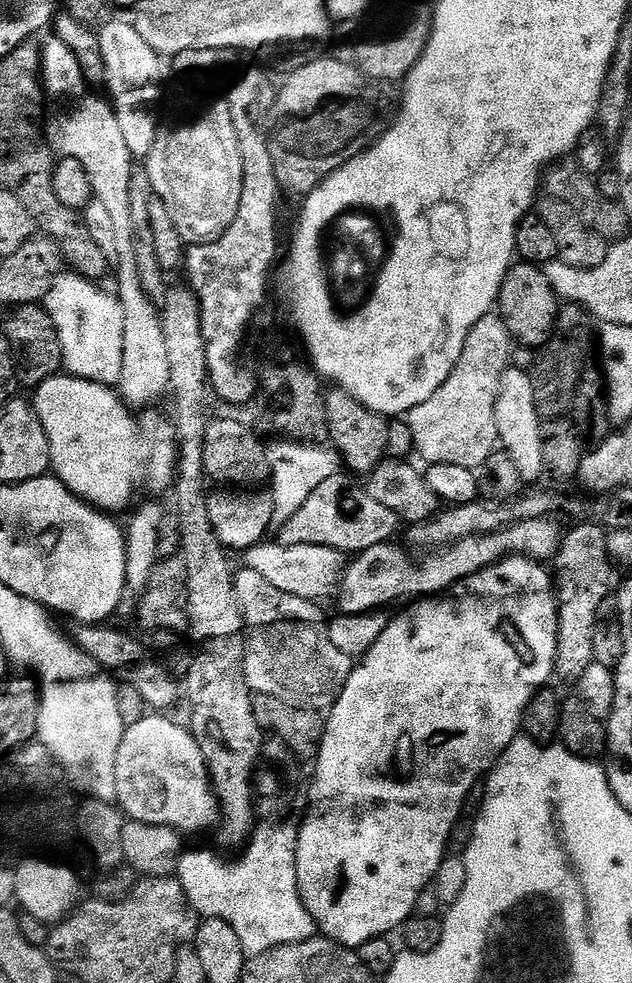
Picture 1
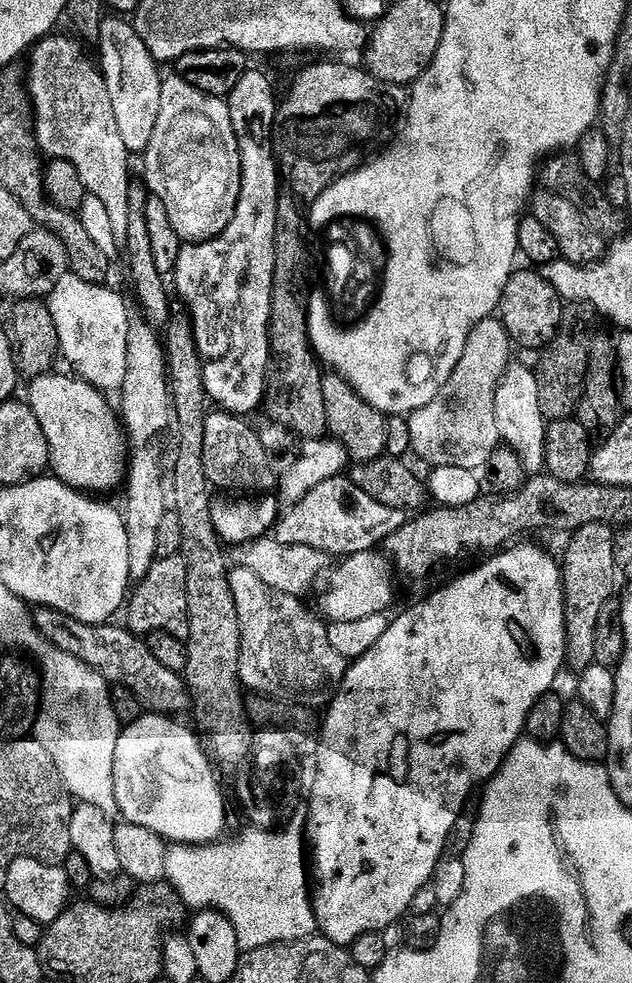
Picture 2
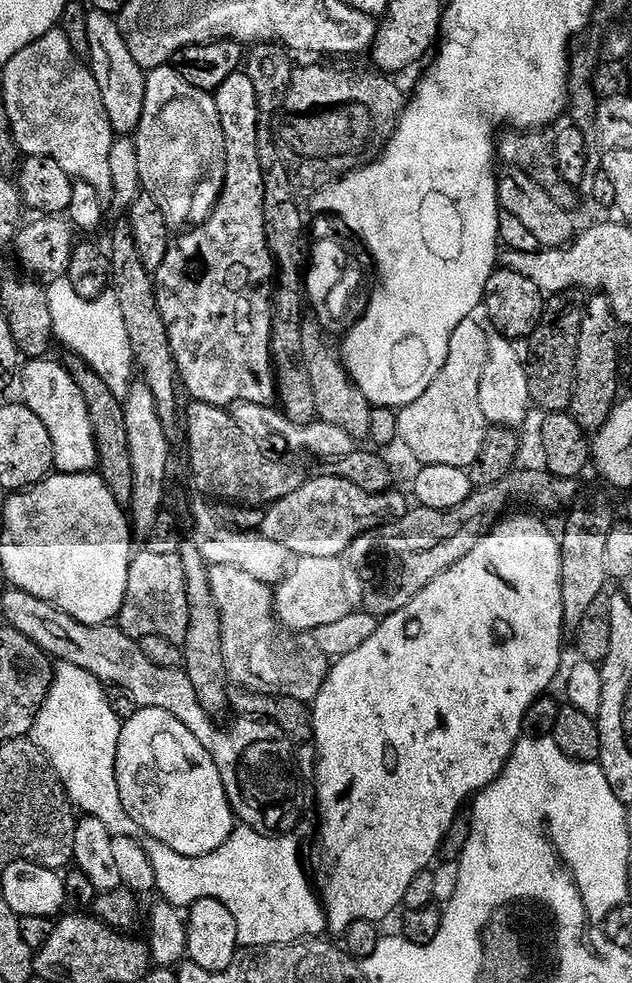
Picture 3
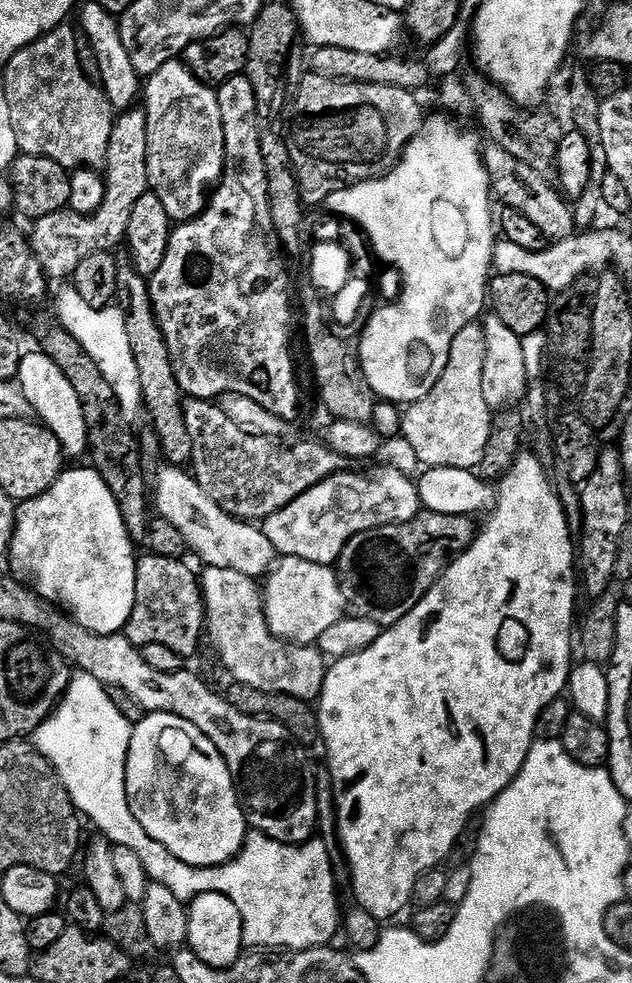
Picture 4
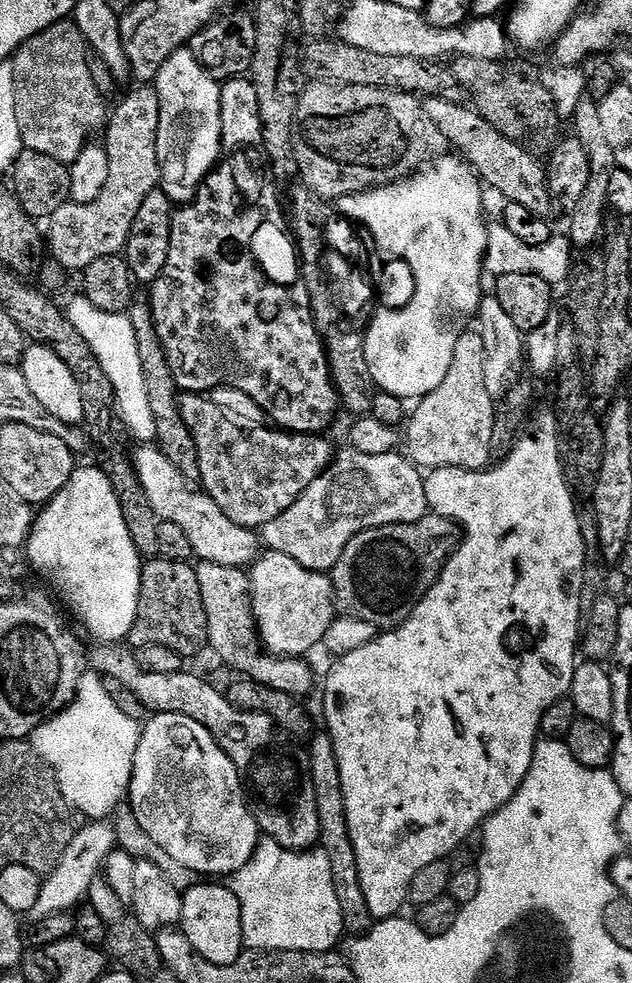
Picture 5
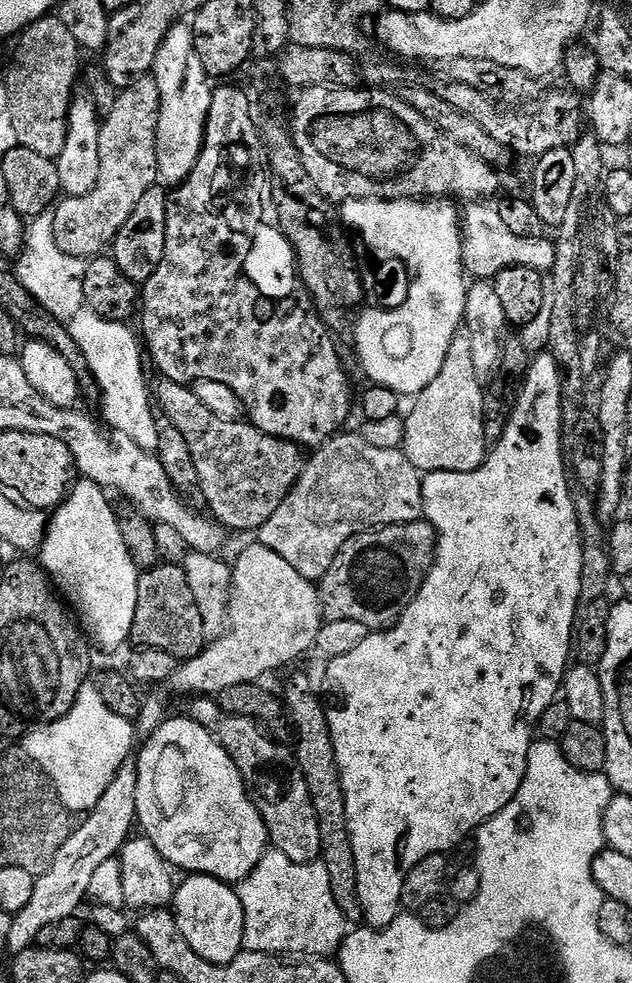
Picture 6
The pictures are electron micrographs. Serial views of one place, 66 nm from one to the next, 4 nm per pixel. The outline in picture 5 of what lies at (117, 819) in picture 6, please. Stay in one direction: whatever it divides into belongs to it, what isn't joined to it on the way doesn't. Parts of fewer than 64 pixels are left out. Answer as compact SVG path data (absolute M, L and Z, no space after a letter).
M88 822L75 833L73 841L62 855L62 860L52 873L46 876L40 888L38 902L32 907L30 913L33 921L45 920L59 912L72 912L85 903L92 884L101 875L104 861L111 852L118 847L116 832L108 822Z

